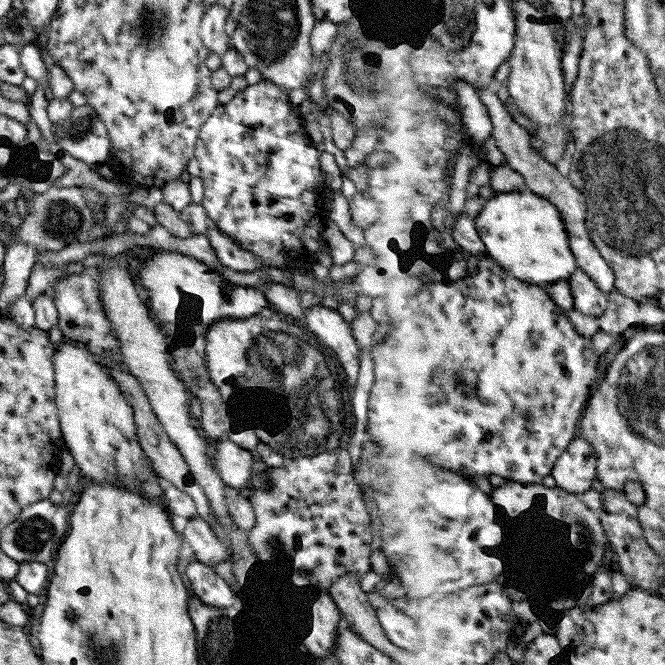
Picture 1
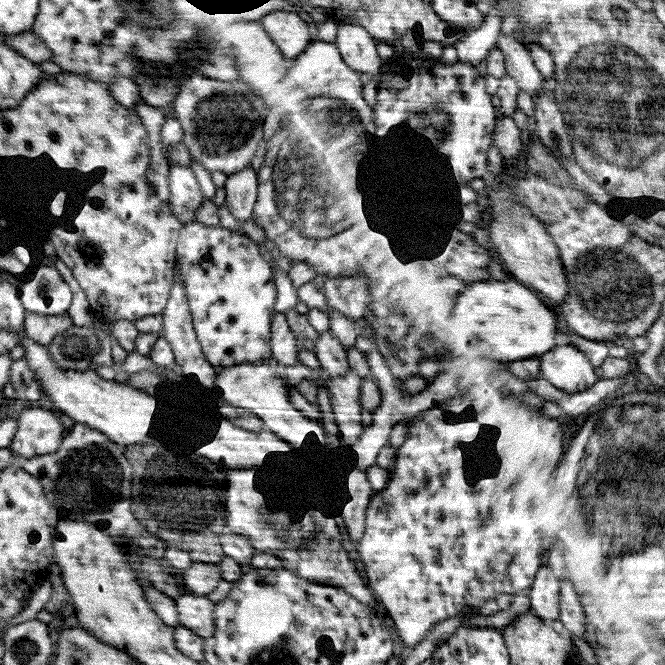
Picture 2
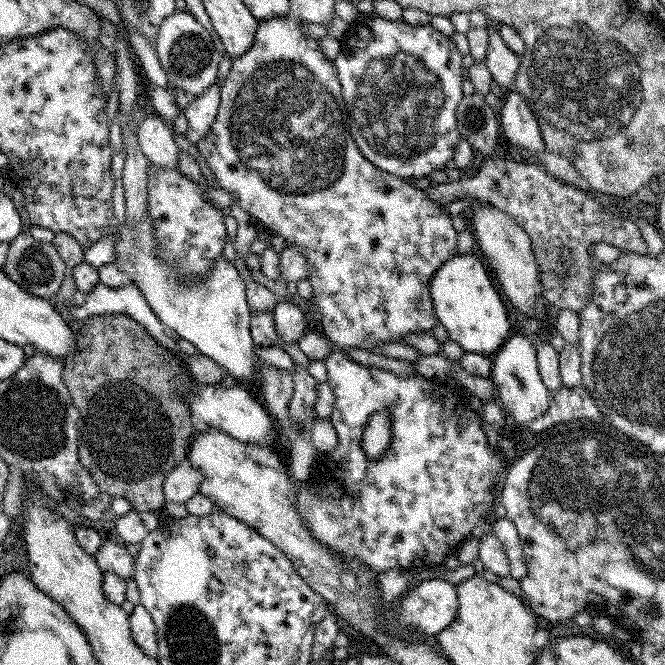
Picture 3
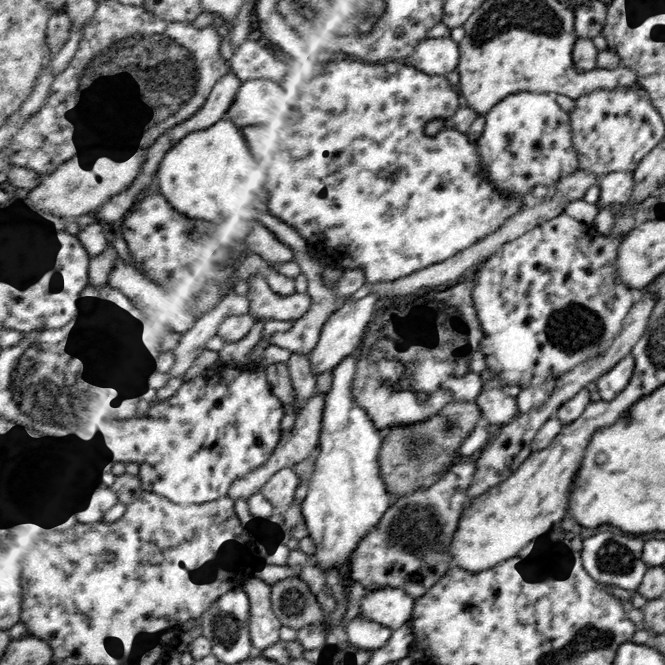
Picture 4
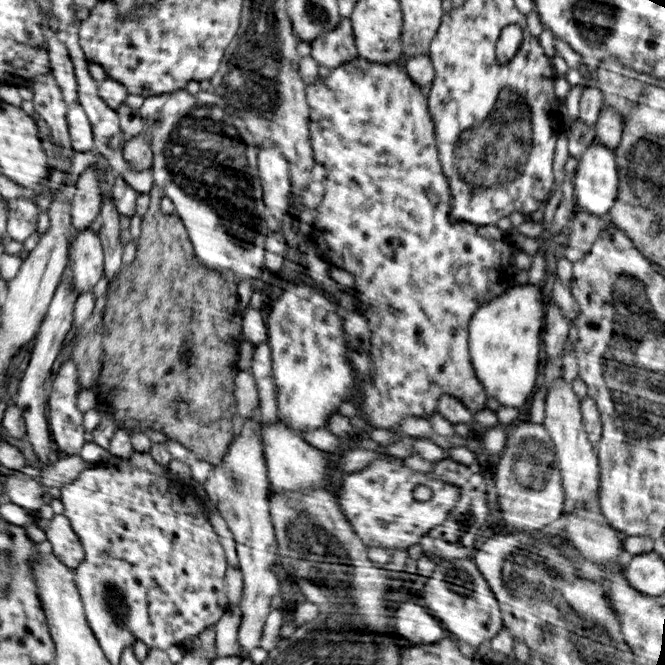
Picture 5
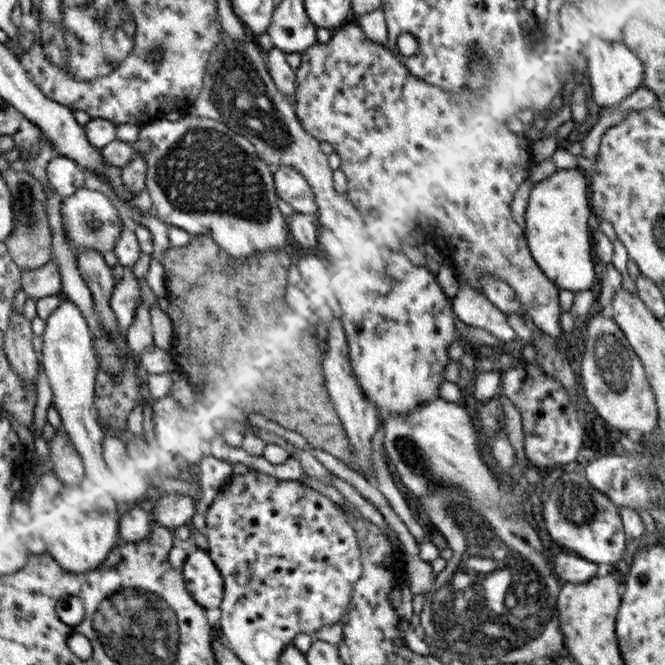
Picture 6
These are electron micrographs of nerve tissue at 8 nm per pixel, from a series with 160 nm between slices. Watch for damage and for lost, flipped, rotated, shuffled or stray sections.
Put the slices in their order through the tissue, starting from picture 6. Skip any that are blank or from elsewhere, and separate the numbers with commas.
6, 5, 3, 2, 4, 1

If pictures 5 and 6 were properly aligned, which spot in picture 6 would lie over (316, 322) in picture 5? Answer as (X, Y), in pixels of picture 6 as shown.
(377, 273)

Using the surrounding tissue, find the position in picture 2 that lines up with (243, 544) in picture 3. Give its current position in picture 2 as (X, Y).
(321, 595)

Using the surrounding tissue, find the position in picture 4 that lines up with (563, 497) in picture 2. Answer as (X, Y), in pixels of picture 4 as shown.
(380, 49)

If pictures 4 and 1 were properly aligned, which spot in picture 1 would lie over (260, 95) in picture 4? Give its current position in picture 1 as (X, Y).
(591, 308)

